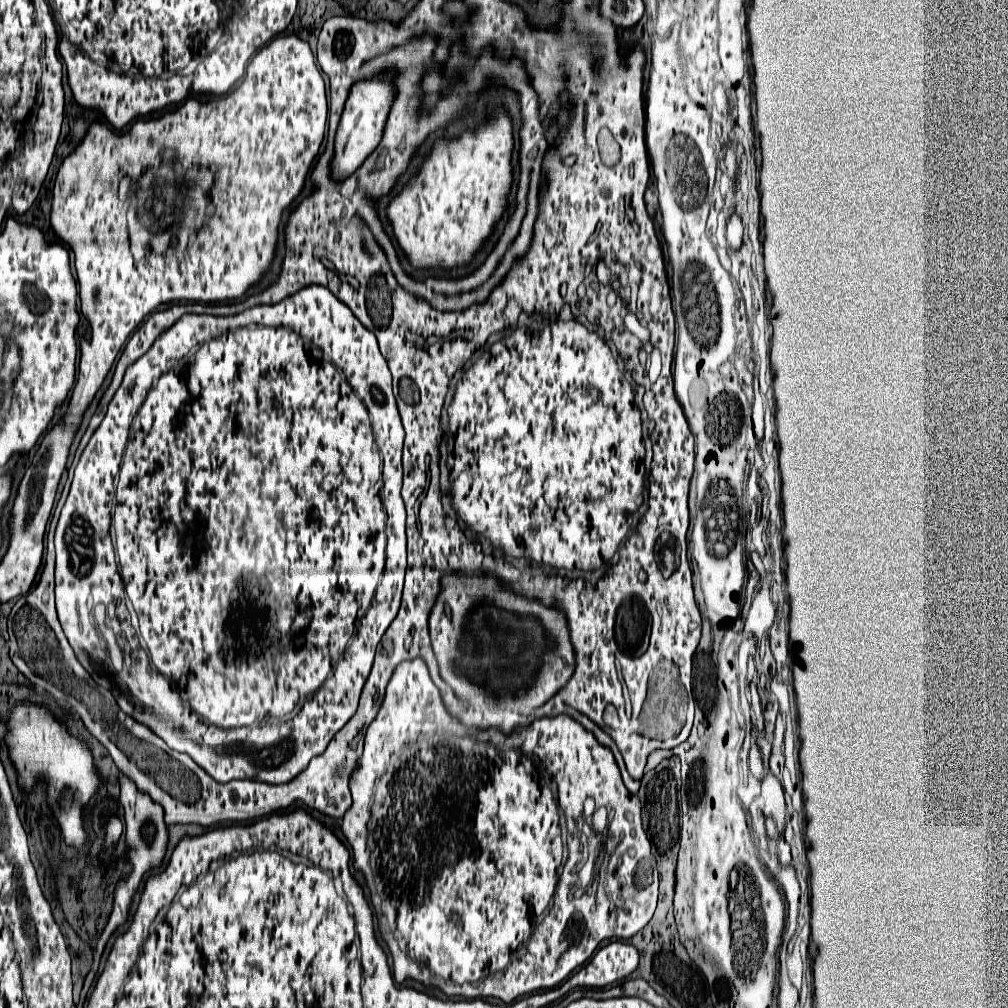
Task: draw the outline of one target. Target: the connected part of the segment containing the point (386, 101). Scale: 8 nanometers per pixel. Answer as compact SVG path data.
M382 74L366 82L356 82L352 86L342 120L340 120L340 128L336 134L336 158L332 162L334 180L344 180L346 176L350 176L364 162L364 158L378 146L378 142L382 140L384 122L388 118L388 110L390 110L394 94L396 90L392 86L390 74Z

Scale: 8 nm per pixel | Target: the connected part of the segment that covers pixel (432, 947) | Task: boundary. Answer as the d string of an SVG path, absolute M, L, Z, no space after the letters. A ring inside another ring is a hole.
M408 660L408 662L402 662L402 664L398 664L398 668L396 668L396 670L394 670L394 674L392 674L392 678L390 678L390 684L388 684L388 686L386 686L386 696L384 696L384 700L382 700L382 708L380 708L380 710L378 710L378 716L376 716L376 718L374 718L374 720L372 720L372 724L370 724L370 728L368 728L368 730L366 730L366 738L364 738L364 750L362 750L362 758L358 758L358 768L354 768L354 772L352 772L352 776L350 776L350 794L352 794L352 808L350 808L350 810L348 810L348 812L346 812L346 816L344 816L344 818L342 818L342 826L340 826L340 828L342 828L342 832L344 832L344 836L346 836L346 840L348 840L348 844L350 844L350 848L352 848L352 856L354 856L354 868L356 868L356 870L360 870L360 872L362 872L362 873L363 873L363 875L364 875L364 877L365 877L365 880L366 880L366 883L367 883L367 886L368 886L368 888L369 888L369 890L370 890L370 896L372 896L372 906L374 906L374 910L376 910L376 914L378 914L378 916L380 916L380 922L382 922L382 930L384 930L384 934L386 934L386 936L388 936L388 950L390 950L390 954L392 954L392 960L394 960L394 964L392 964L392 972L394 972L394 980L396 980L396 982L398 982L398 984L402 984L402 982L404 982L404 980L406 980L406 978L412 978L412 980L418 980L418 982L420 982L420 984L424 984L424 986L430 986L430 984L432 984L432 986L434 986L434 988L440 988L440 990L442 990L442 992L446 992L446 994L454 994L454 996L456 996L456 994L460 994L460 996L464 996L464 998L498 998L498 1000L502 1000L502 1002L504 1002L504 1004L510 1004L510 1002L514 1002L514 1000L516 1000L516 998L520 998L520 996L526 996L526 994L532 994L532 992L534 992L534 990L542 990L542 988L554 988L554 986L558 986L558 984L560 984L560 982L562 982L562 980L566 980L566 978L568 978L568 976L570 976L570 972L574 972L574 970L576 970L576 968L580 968L580 966L582 966L582 964L584 964L584 962L586 962L586 960L588 960L588 958L590 958L590 956L592 956L592 954L594 954L594 950L596 950L596 948L598 948L598 944L600 944L600 942L604 942L604 940L606 940L606 938L608 938L608 940L610 940L610 938L620 938L620 940L628 940L628 938L632 938L632 936L634 936L634 934L638 934L638 932L640 932L640 930L642 930L642 928L644 928L644 926L646 926L646 924L648 924L648 922L650 922L650 918L652 918L652 914L654 914L654 910L656 910L656 898L658 898L658 870L656 870L656 858L654 858L654 854L652 854L652 842L650 842L650 838L648 838L648 834L646 834L646 832L644 832L644 830L642 830L642 828L640 828L640 824L642 824L642 812L636 812L636 808L642 808L642 802L640 802L640 800L638 800L638 796L634 796L634 794L630 794L630 792L628 792L628 788L626 788L626 786L624 786L624 782L622 782L622 776L620 776L620 768L618 768L618 764L616 764L616 760L614 760L614 754L612 754L612 750L610 750L610 748L606 748L606 746L602 746L602 744L600 744L600 742L598 742L598 740L596 740L596 738L594 738L594 734L592 734L592 732L588 732L588 730L586 730L586 728L584 728L584 726L582 726L582 724L580 724L580 722L576 722L576 720L574 720L574 718L570 718L570 716L568 716L568 714L558 714L558 716L544 716L544 718L540 718L540 719L537 719L537 720L535 720L535 721L534 721L534 722L533 722L533 723L532 723L532 724L531 724L531 725L529 725L529 726L527 726L527 727L519 727L519 728L516 728L516 730L514 730L514 732L512 732L512 734L510 734L510 736L506 736L506 734L502 734L502 732L500 732L500 730L498 730L498 728L488 728L488 730L484 730L484 742L482 742L482 740L478 740L478 738L476 738L476 736L474 736L474 732L476 732L476 728L466 728L466 726L462 726L462 722L460 722L460 720L458 720L458 718L452 718L452 716L450 716L450 714L448 714L448 710L446 710L446 706L444 706L444 702L442 702L442 696L440 696L440 690L438 690L438 688L436 688L436 684L434 684L434 682L432 682L432 678L430 678L430 674L428 674L428 668L426 668L426 664L424 664L424 660ZM550 774L552 774L552 776L554 776L554 780L556 780L556 784L558 784L558 800L556 800L556 794L554 794L554 780L552 780L552 776L550 776ZM586 798L594 798L594 802L596 802L596 808L600 808L600 806L606 806L606 808L608 808L608 810L610 810L610 818L612 818L612 819L611 819L611 820L610 820L610 822L609 822L609 825L608 825L608 830L607 830L607 835L612 835L612 837L608 837L608 840L607 840L607 841L606 841L606 843L605 843L605 844L608 844L608 845L612 845L612 843L615 843L615 845L616 845L616 848L614 848L614 852L612 852L612 853L611 853L611 854L609 854L609 853L608 853L608 849L607 849L607 848L609 848L609 847L606 847L606 849L605 849L605 852L606 852L606 856L605 856L605 859L604 859L604 861L603 861L603 863L602 863L602 864L601 864L601 866L600 866L600 868L599 868L599 874L598 874L598 876L599 876L599 880L598 880L598 889L597 889L597 894L596 894L596 892L594 892L594 896L596 896L596 898L592 898L592 896L586 896L586 894L584 894L584 895L583 895L583 896L580 896L580 898L576 898L576 896L574 896L574 894L562 894L562 887L561 887L561 886L556 886L556 884L558 884L558 874L556 874L556 872L558 872L558 866L560 866L560 864L562 864L562 848L564 848L564 844L562 844L562 830L560 830L560 814L558 814L558 802L560 802L560 808L562 808L562 810L564 810L564 814L566 814L566 823L567 823L567 830L568 830L568 837L567 837L567 845L568 845L568 847L569 847L569 842L571 842L571 843L570 843L570 844L571 844L571 846L572 846L572 847L574 847L574 843L575 843L575 840L573 840L573 838L575 838L575 836L577 836L577 835L575 835L575 834L574 834L574 837L573 837L573 831L577 831L577 830L578 830L578 828L576 828L576 820L578 820L578 818L580 818L580 814L582 814L582 813L583 813L583 808L584 808L584 800L586 800ZM632 798L636 798L636 800L634 800L634 802L636 802L636 808L632 808L632 810L628 810L628 808L626 808L626 810L624 810L624 806L626 806L626 804L628 804L628 806L630 806L630 802L632 802ZM552 896L554 896L554 904L552 904L552 906L550 906L550 910L548 910L548 912L546 912L546 914L547 914L547 915L546 915L546 916L545 916L545 918L544 918L544 920L542 920L542 924L538 924L538 918L540 918L540 914L542 914L542 912L544 912L544 910L546 910L546 908L548 908L548 904L550 904L550 902L552 902Z

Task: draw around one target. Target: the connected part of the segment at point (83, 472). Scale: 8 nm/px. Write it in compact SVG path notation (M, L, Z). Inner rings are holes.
M306 286L278 304L254 306L236 316L182 316L158 338L158 344L146 356L138 358L126 370L102 424L80 456L70 494L58 520L54 540L56 608L76 658L100 686L114 694L122 712L148 726L172 750L192 756L216 782L248 778L266 784L286 784L296 778L354 716L374 662L376 646L400 608L407 568L407 515L401 496L404 438L392 394L392 376L378 350L376 336L324 286ZM109 614L116 616L120 625L125 622L126 631L115 632L110 626ZM109 635L114 641L107 641Z

